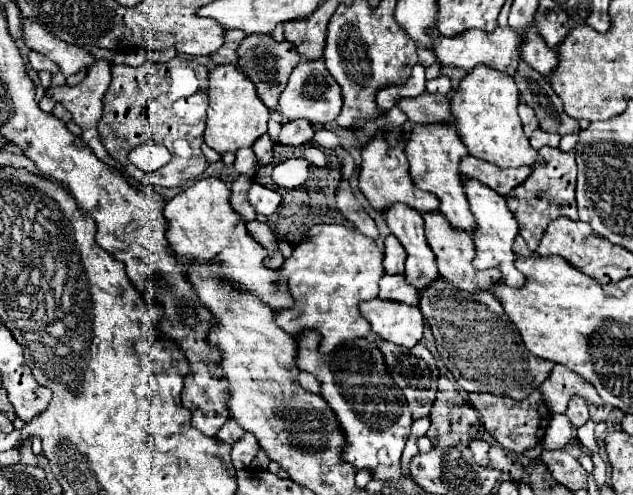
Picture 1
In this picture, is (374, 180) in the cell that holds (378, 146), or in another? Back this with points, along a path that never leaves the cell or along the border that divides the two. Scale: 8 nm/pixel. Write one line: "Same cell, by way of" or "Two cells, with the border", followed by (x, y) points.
Same cell, by way of (378, 164)

